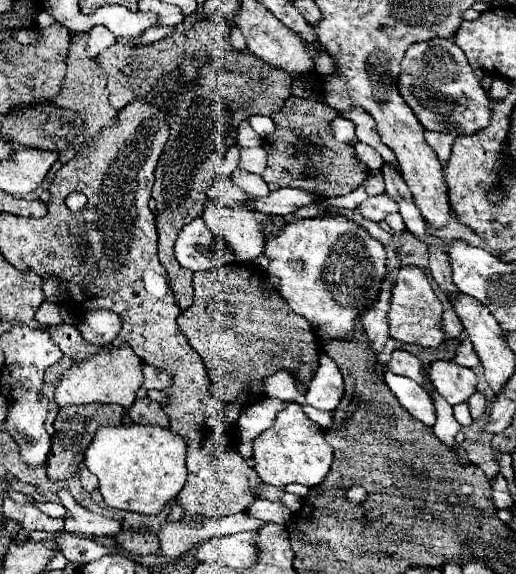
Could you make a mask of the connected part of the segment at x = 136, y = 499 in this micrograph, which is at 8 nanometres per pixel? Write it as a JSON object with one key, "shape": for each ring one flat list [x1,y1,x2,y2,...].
{"shape":[[119,425,99,427,85,451,85,465,99,479,99,489,107,505,137,513,155,515,167,501,179,495,187,479,187,441,169,427]]}

